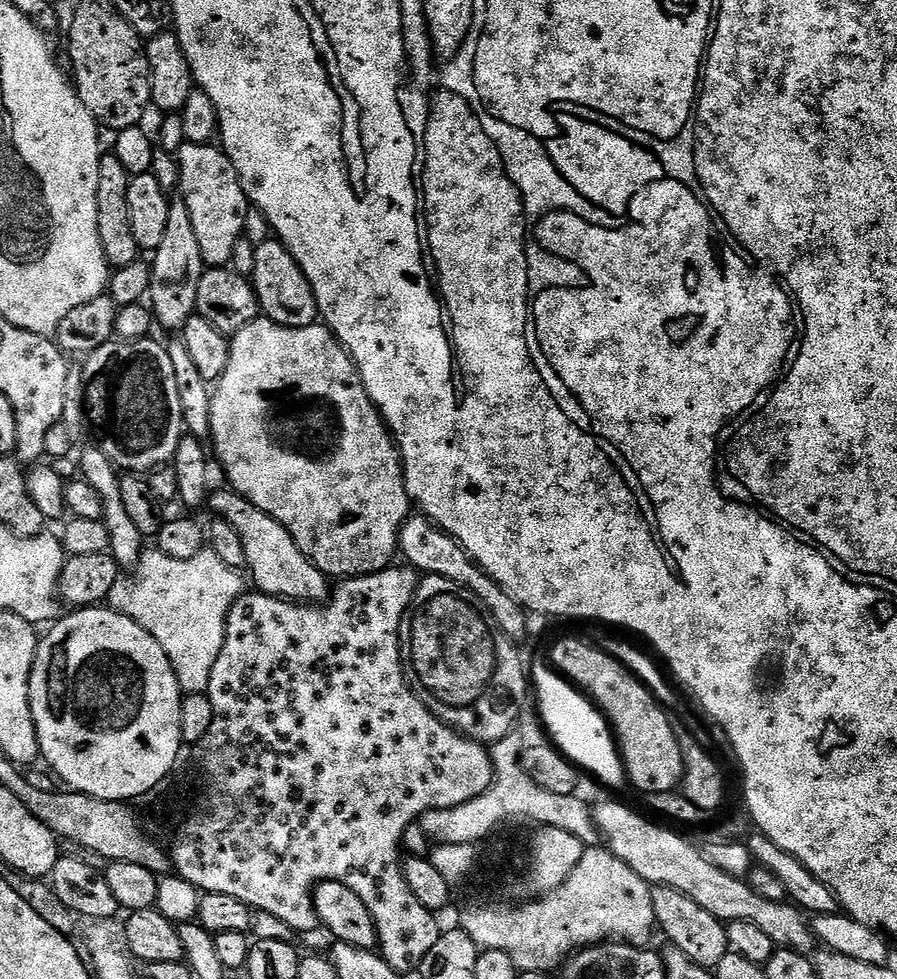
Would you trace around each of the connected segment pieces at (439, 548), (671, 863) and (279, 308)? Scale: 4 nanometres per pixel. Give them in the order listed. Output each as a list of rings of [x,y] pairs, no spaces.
[[[412,514],[405,524],[400,528],[400,547],[398,549],[401,557],[405,556],[407,563],[421,574],[430,576],[441,576],[450,582],[458,582],[463,588],[468,588],[481,602],[489,608],[489,614],[493,616],[493,622],[499,626],[507,635],[509,640],[520,642],[528,636],[527,618],[528,612],[494,578],[490,578],[477,566],[476,561],[464,551],[460,543],[441,528],[429,520],[423,514]]]
[[[608,800],[605,804],[595,805],[594,815],[596,829],[600,831],[607,849],[630,866],[631,870],[634,870],[642,879],[648,881],[650,885],[665,884],[690,898],[694,898],[694,902],[698,902],[698,906],[702,906],[702,910],[710,910],[710,914],[714,914],[714,918],[719,920],[754,922],[754,926],[759,926],[775,942],[777,948],[789,948],[806,957],[811,957],[817,951],[818,941],[812,932],[811,923],[797,905],[791,902],[779,904],[778,902],[770,902],[770,898],[762,898],[762,894],[758,894],[749,886],[747,879],[739,880],[722,870],[718,870],[718,866],[714,866],[714,862],[705,858],[699,847],[695,848],[690,841],[683,840],[678,833],[671,832],[668,828],[659,828],[658,825],[651,824],[646,817],[631,812],[624,804],[615,804],[614,801]]]
[[[269,238],[256,245],[254,254],[254,274],[250,277],[256,289],[256,300],[260,304],[261,313],[275,324],[301,328],[317,323],[316,299],[314,290],[302,274],[298,262],[290,254],[285,244],[275,238]]]

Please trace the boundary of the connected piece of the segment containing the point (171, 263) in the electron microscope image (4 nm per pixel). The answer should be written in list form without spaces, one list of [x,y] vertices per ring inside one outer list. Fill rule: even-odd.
[[[183,198],[173,199],[170,203],[170,219],[166,222],[162,242],[151,257],[150,267],[152,270],[150,308],[154,313],[155,323],[159,327],[161,324],[164,328],[183,329],[185,322],[196,311],[198,282],[202,282],[202,274],[206,271],[202,246],[198,246],[198,237],[194,235],[194,221],[190,218],[190,210],[186,210]]]

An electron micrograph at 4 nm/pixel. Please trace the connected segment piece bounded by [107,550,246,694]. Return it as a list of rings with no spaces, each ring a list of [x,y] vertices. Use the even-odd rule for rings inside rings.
[[[146,550],[130,574],[114,582],[107,603],[123,616],[129,616],[166,650],[170,666],[178,678],[181,693],[207,693],[210,674],[218,654],[222,654],[226,622],[234,602],[246,585],[237,569],[226,566],[218,554],[205,550],[194,558],[170,558],[159,550]],[[192,568],[204,568],[204,588],[192,592]]]

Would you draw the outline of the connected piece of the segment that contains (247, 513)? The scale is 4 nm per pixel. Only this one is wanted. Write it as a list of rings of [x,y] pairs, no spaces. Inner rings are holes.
[[[224,486],[221,492],[213,491],[210,496],[210,508],[216,511],[219,519],[230,522],[246,546],[247,571],[252,572],[252,580],[259,591],[267,596],[281,596],[293,602],[324,602],[330,595],[330,580],[320,571],[320,567],[294,542],[294,538],[270,514],[258,510],[245,496]]]

